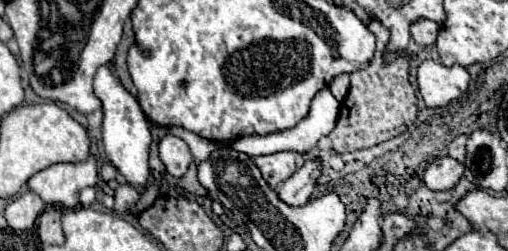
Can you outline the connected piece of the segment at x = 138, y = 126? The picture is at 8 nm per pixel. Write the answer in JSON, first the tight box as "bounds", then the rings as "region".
{"bounds":[94,67,150,189],"region":[[[100,67],[94,77],[94,93],[102,101],[104,109],[104,123],[102,123],[102,141],[104,151],[110,163],[124,175],[124,179],[140,189],[150,179],[150,167],[148,167],[148,147],[150,147],[150,127],[148,121],[138,105],[138,101],[122,87],[118,77],[114,77],[112,69]]]}

